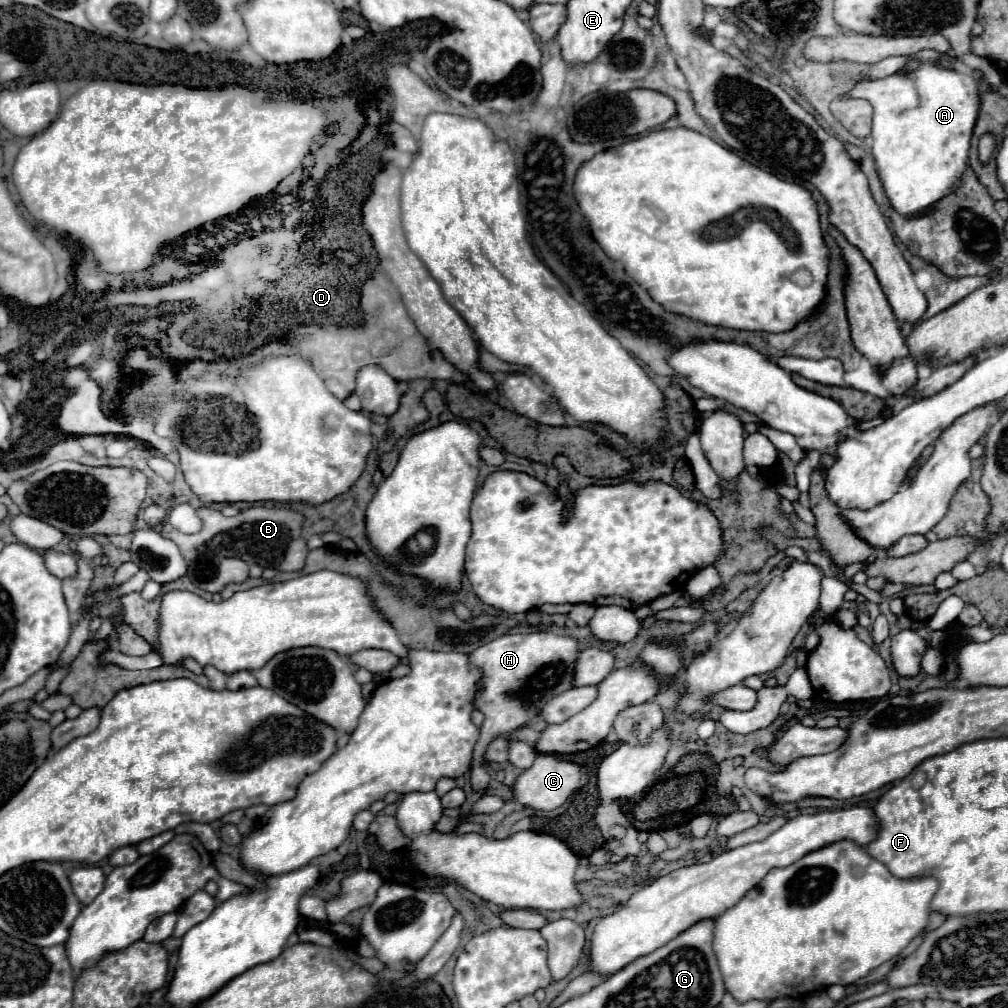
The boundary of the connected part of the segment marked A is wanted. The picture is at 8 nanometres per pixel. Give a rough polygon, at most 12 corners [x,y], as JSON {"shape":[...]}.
{"shape":[[926,62],[862,80],[892,208],[960,188],[982,76]]}

